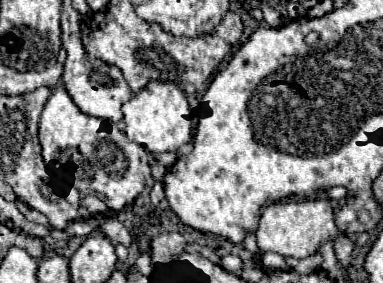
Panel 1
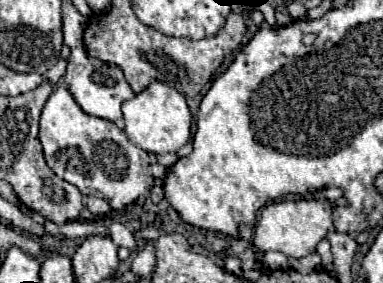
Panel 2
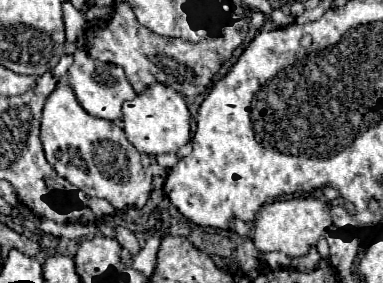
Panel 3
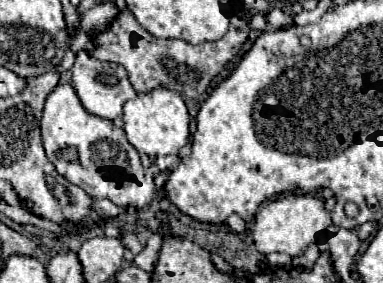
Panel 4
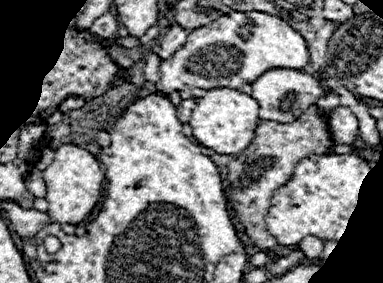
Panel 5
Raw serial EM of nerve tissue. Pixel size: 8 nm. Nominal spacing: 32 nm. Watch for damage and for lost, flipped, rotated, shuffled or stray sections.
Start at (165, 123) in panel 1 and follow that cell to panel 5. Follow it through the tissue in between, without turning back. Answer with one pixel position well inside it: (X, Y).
(224, 119)

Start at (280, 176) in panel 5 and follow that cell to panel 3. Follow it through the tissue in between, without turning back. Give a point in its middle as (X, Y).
(147, 59)

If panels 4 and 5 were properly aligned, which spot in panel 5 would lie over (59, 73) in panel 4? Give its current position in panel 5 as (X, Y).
(318, 62)

